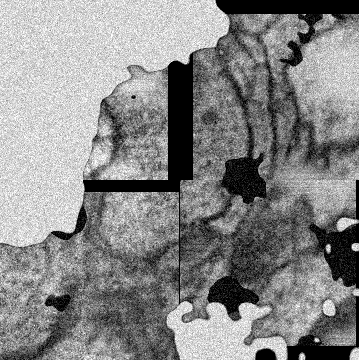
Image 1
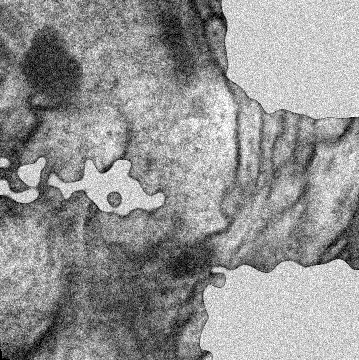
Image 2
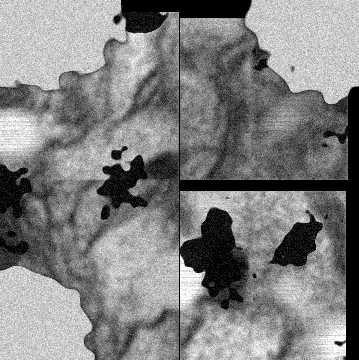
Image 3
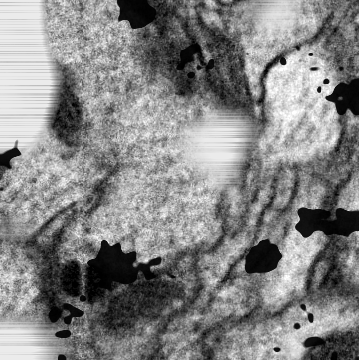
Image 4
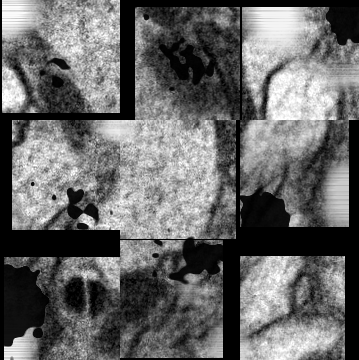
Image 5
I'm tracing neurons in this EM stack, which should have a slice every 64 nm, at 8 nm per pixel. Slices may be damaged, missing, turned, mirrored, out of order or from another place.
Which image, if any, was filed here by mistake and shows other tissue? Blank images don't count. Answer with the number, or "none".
none

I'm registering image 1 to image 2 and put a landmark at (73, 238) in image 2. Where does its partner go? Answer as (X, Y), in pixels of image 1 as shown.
(72, 250)

